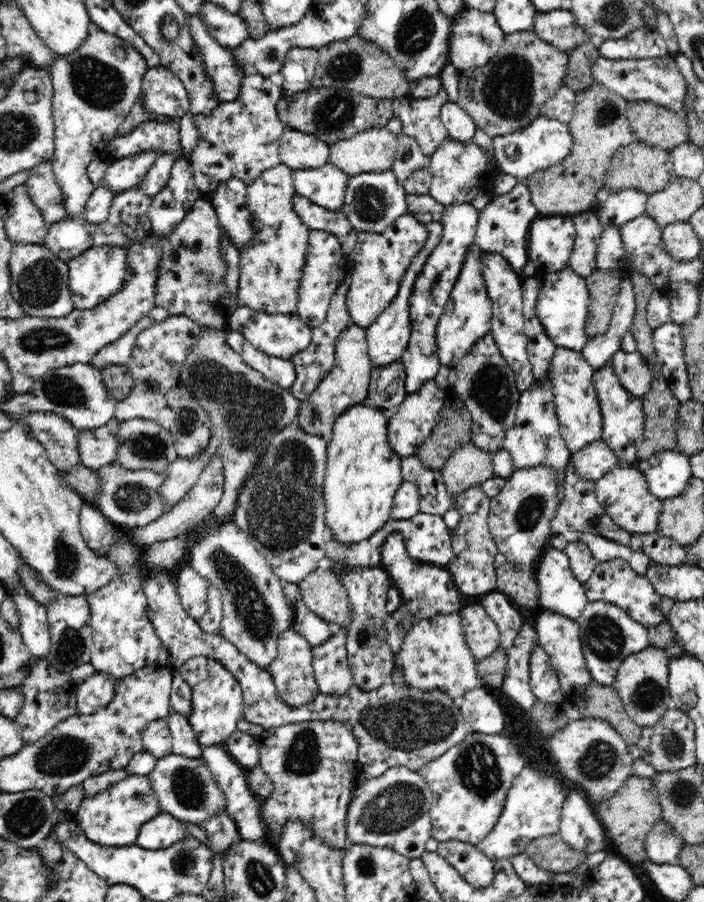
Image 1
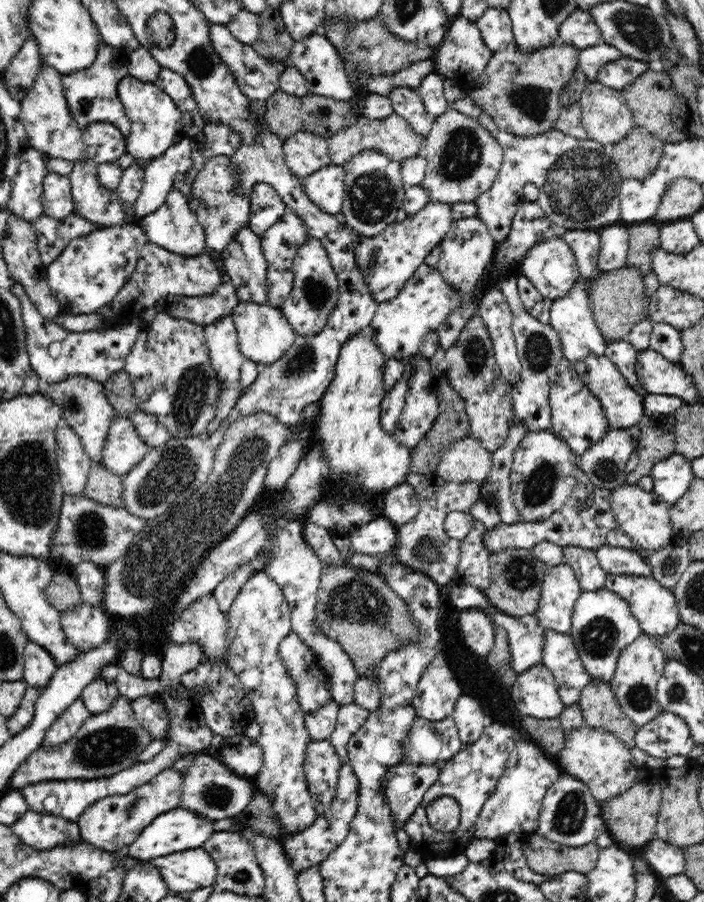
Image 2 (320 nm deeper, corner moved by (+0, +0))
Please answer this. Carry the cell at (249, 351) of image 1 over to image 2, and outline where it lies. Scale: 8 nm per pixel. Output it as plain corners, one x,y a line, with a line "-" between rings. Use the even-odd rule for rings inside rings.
232,315
222,316
222,318
214,320
212,324
204,324
203,327
204,340
209,349
209,359
214,370
217,372
219,385
222,388
220,389
216,416
205,430
205,432
214,432
220,426
220,422
232,412
232,408
234,408
234,404
236,404
236,400
242,394
243,389
250,386
256,380
259,372
257,369
258,364
244,356
239,349
237,330
235,329
235,322

